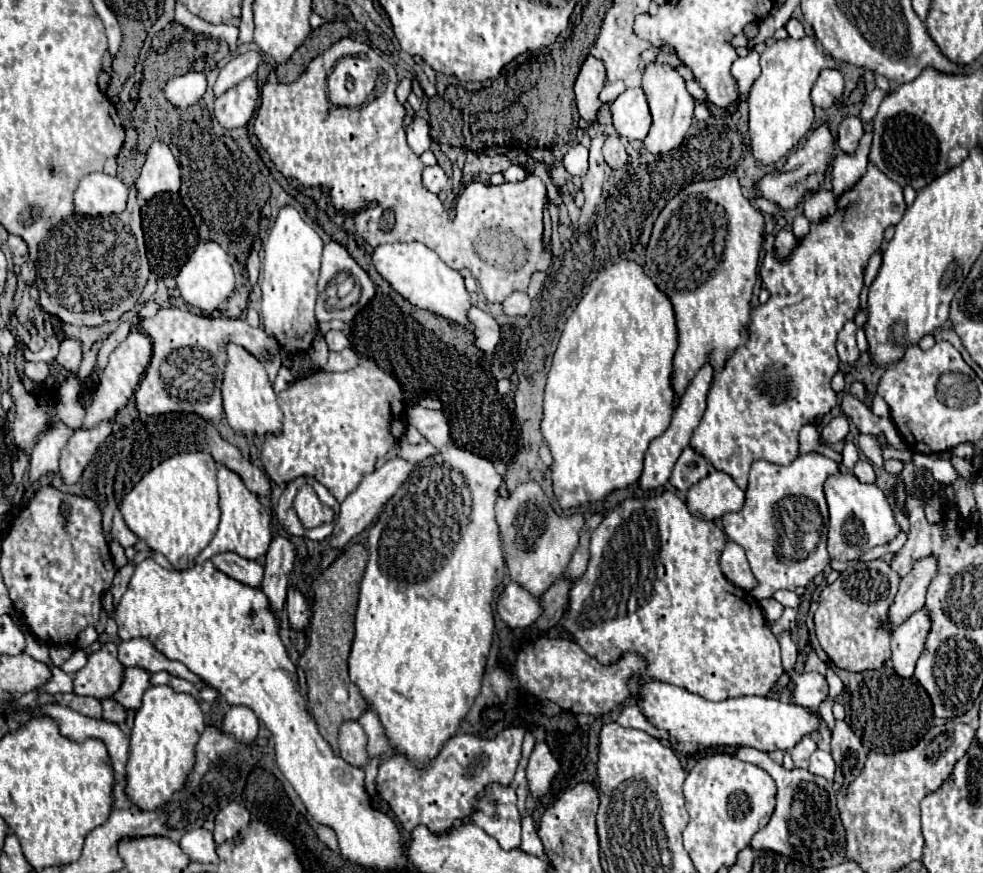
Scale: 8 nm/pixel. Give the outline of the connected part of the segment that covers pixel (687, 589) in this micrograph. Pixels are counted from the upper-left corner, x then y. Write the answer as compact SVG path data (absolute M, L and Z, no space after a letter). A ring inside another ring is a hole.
M670 491L656 495L656 497L650 497L650 499L626 499L614 511L610 511L604 517L604 521L592 531L588 571L570 589L568 615L564 619L564 631L572 637L572 641L576 641L582 649L588 649L588 653L602 663L612 663L628 651L640 653L648 661L648 669L640 675L650 675L650 677L656 677L660 681L674 683L678 687L688 689L690 693L696 693L696 695L710 699L710 701L724 701L726 697L732 697L732 695L766 695L768 689L772 687L772 683L778 681L778 677L784 673L782 663L780 663L780 645L778 645L778 639L766 627L764 613L762 613L758 601L748 591L732 585L722 575L718 561L720 561L720 555L724 551L724 545L726 545L726 533L722 529L718 529L712 521L704 521L704 519L694 517L688 511L686 503Z

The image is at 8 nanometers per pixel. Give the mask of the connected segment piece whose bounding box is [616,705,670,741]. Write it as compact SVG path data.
M624 705L622 713L620 713L620 717L618 717L616 721L618 721L620 725L624 725L624 727L642 729L642 731L646 731L646 733L658 737L658 739L668 739L668 741L670 741L670 735L668 735L666 731L656 729L656 727L654 727L654 725L640 713L640 709L638 709L636 705Z

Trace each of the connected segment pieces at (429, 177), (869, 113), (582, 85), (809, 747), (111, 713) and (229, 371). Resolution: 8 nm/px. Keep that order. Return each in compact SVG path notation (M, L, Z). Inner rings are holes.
M434 165L434 167L426 167L424 169L424 175L422 175L422 181L424 181L424 187L432 193L440 193L446 189L448 185L448 177L444 175L442 167Z
M874 89L874 91L866 97L866 101L864 101L864 105L862 105L862 111L860 111L862 123L870 123L870 121L874 119L874 115L876 115L876 111L878 111L878 105L882 103L884 97L886 97L886 93L880 91L880 89Z
M588 55L586 61L582 63L582 69L580 69L580 73L576 77L576 83L574 83L578 113L586 123L596 121L596 113L598 113L598 109L602 105L598 101L598 93L604 87L604 79L606 79L604 63L600 59Z
M802 737L800 743L790 751L792 759L794 759L794 765L796 767L808 767L808 757L816 751L816 741L810 739L810 737Z
M104 699L102 707L104 707L104 721L110 721L110 723L124 723L126 721L126 709L120 707L114 699Z
M228 345L228 363L222 383L222 397L224 397L224 413L228 425L244 435L246 439L260 439L272 433L280 433L282 429L282 411L276 401L276 393L272 391L272 383L262 367L262 363L244 351L238 345Z

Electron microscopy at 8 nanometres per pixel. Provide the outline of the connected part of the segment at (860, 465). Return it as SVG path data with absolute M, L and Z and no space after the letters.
M860 459L852 471L860 481L864 483L874 483L876 475L874 475L874 469L872 469L872 463L868 459Z

